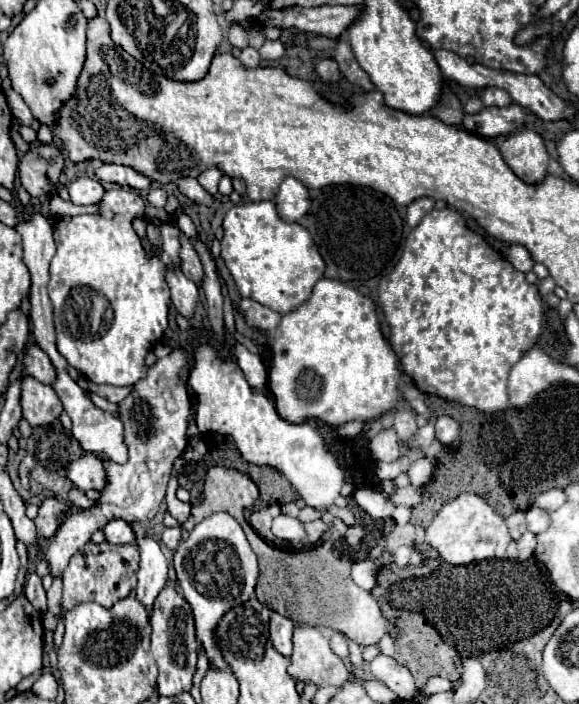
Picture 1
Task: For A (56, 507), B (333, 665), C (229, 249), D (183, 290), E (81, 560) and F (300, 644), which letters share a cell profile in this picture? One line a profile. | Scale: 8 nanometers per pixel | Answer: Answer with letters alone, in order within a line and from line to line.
A
B F
C
D
E

